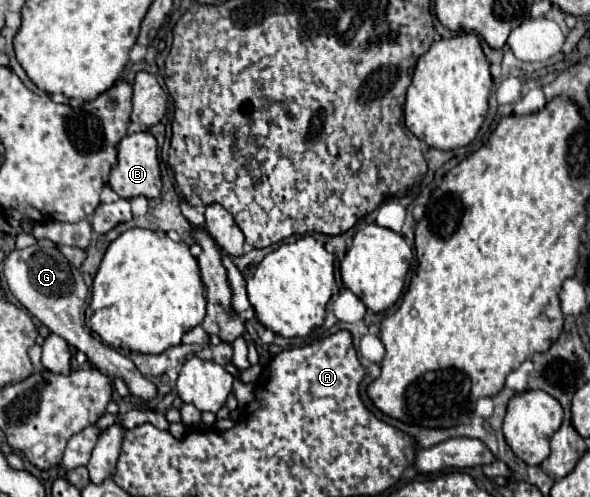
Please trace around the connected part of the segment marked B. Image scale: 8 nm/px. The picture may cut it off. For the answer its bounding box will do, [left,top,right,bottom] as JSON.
[109,131,161,199]

